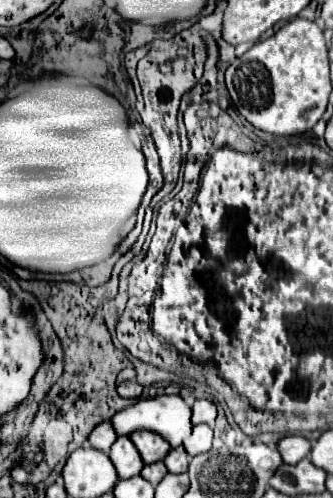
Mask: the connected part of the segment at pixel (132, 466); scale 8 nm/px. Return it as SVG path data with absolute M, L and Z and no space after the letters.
M117 437L117 441L111 445L109 451L109 459L117 469L117 475L121 479L129 479L133 475L139 475L143 469L143 461L141 455L137 453L137 449L133 449L129 437Z

